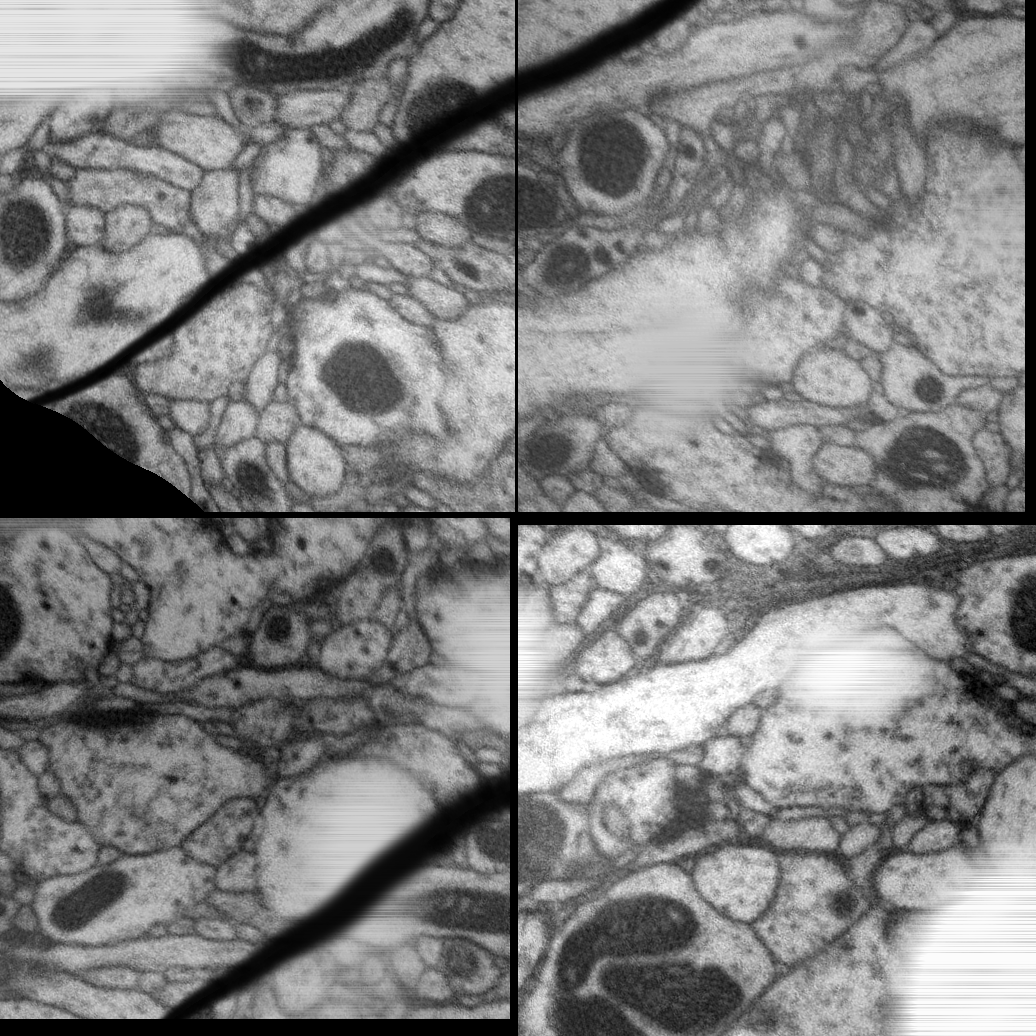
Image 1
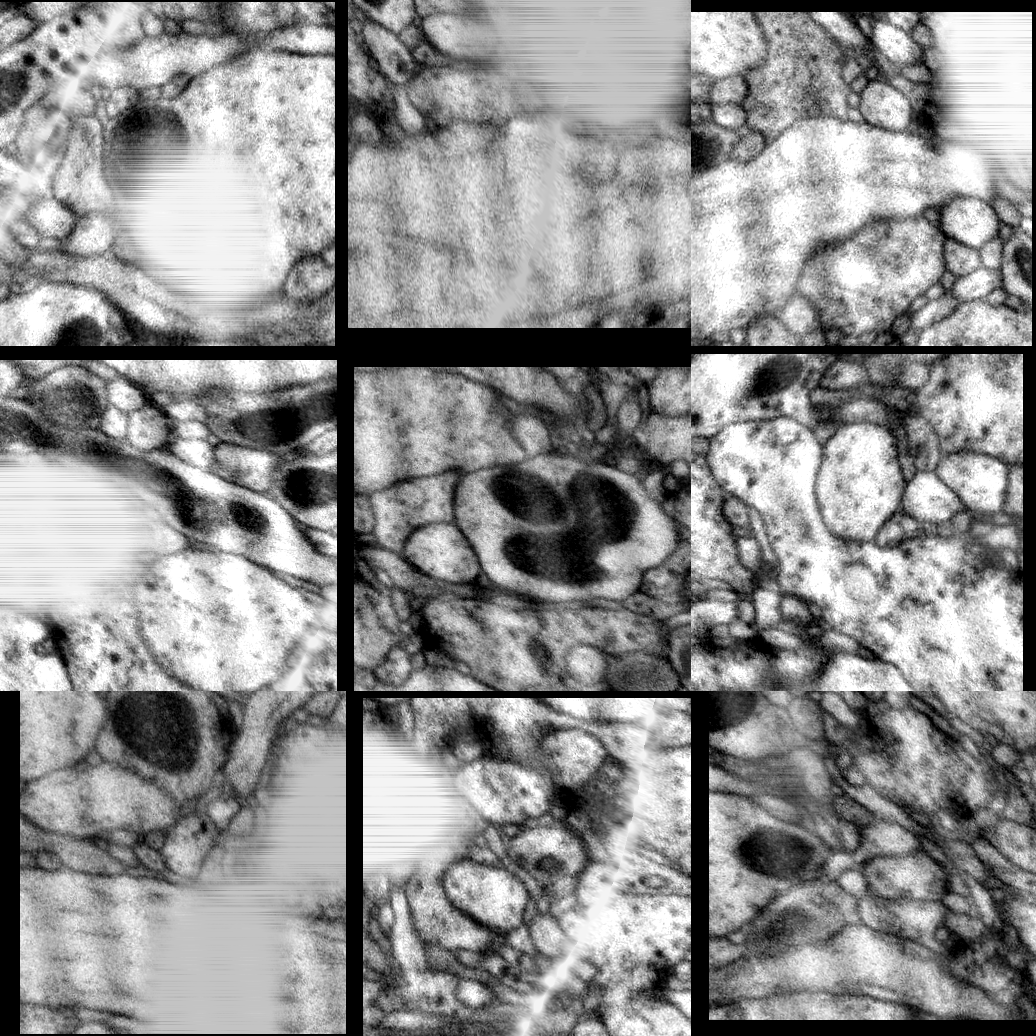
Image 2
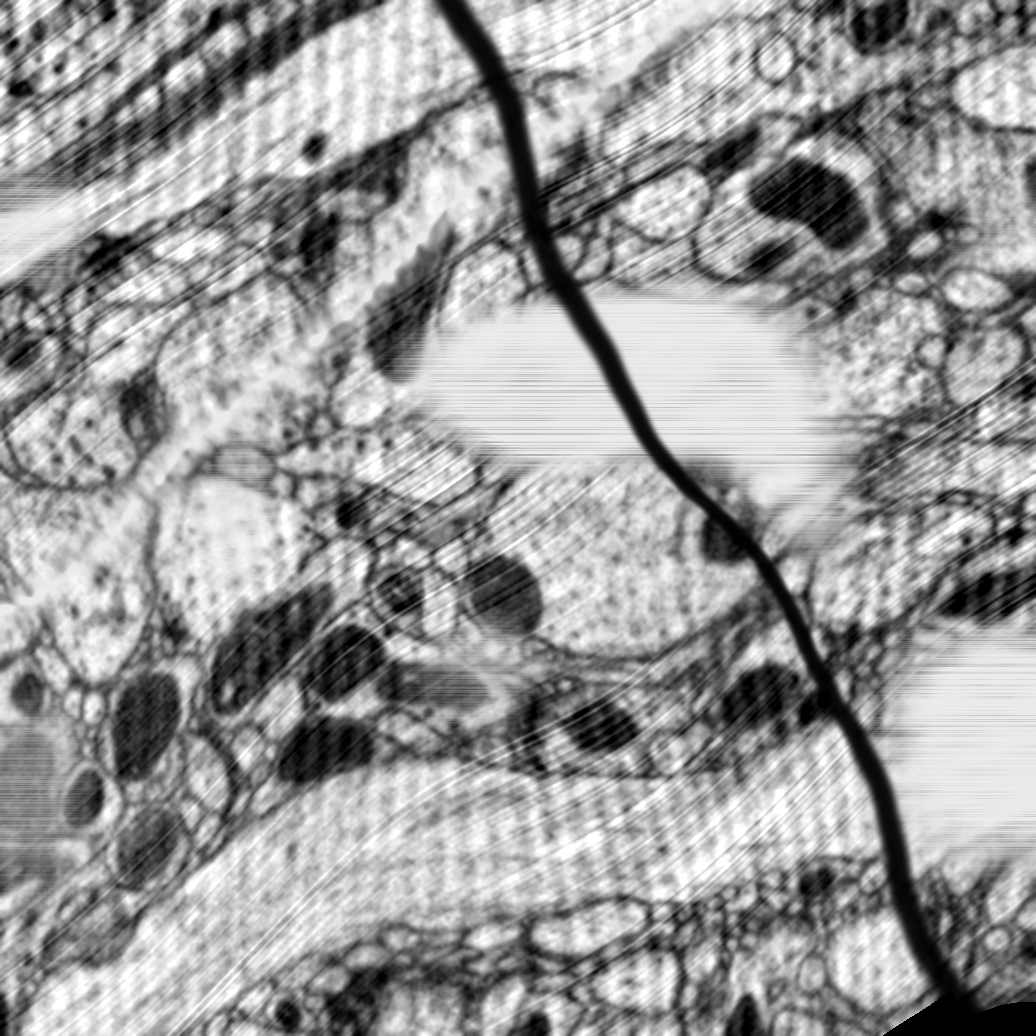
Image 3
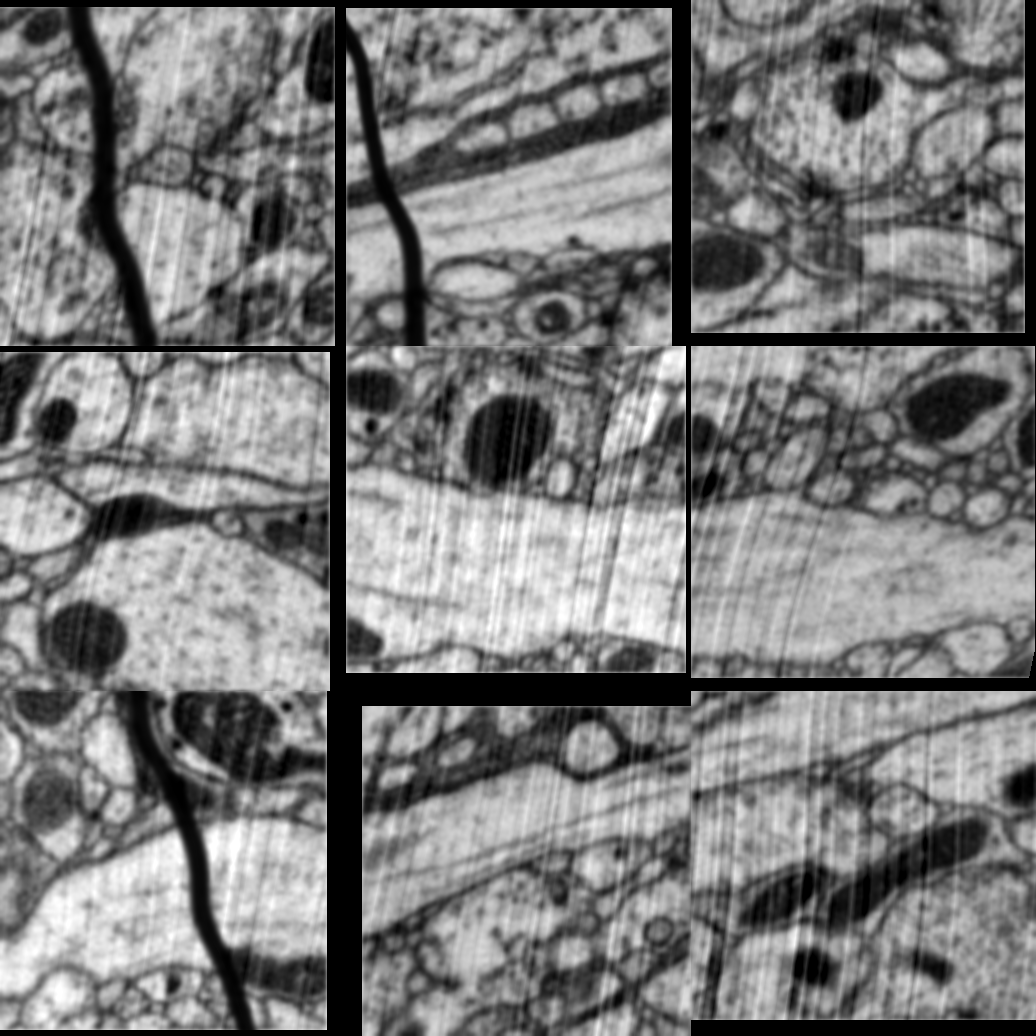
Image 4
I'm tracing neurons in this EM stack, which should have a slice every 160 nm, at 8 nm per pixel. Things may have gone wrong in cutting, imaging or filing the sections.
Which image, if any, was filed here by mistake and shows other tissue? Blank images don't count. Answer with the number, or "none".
none

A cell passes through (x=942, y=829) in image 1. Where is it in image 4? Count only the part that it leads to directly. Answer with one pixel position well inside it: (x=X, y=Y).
(x=144, y=356)

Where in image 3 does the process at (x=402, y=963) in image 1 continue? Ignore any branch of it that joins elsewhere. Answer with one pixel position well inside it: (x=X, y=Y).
(x=205, y=770)

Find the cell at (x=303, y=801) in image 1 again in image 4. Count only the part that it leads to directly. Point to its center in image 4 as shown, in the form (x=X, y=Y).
(x=158, y=253)

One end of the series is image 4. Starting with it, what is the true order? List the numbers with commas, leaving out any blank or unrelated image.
4, 3, 2, 1

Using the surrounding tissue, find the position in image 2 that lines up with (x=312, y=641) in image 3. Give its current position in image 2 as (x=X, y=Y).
(x=272, y=509)

